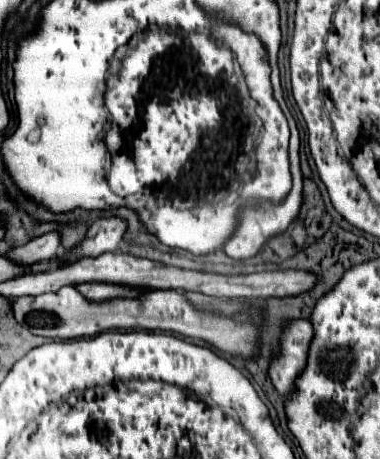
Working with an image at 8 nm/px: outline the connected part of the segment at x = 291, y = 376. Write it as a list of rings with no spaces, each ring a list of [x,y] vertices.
[[[299,319],[299,321],[285,325],[285,333],[281,337],[283,351],[279,357],[273,359],[269,367],[269,375],[281,397],[293,391],[295,379],[303,373],[307,365],[311,339],[313,339],[313,325],[309,321]]]

